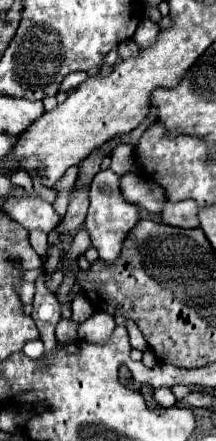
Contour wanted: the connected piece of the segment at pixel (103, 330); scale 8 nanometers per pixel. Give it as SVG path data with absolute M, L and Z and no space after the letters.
M95 311L85 323L79 325L79 339L91 341L91 343L103 343L111 337L113 329L115 329L113 317L103 311Z

